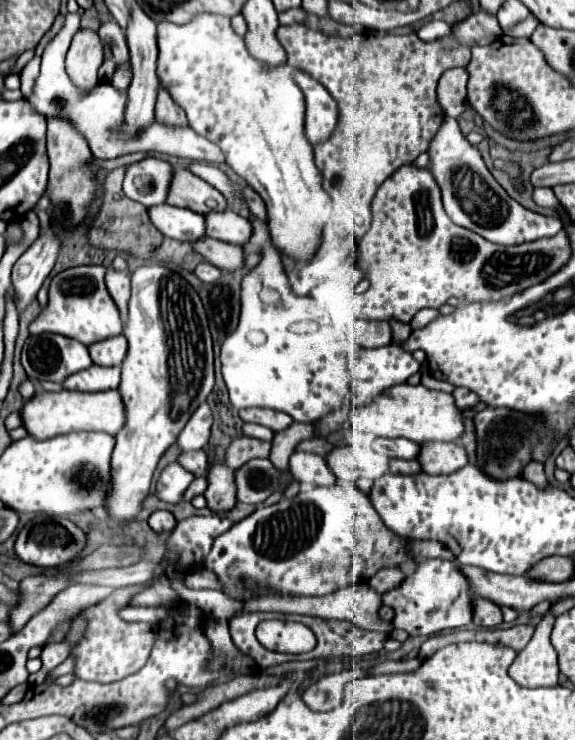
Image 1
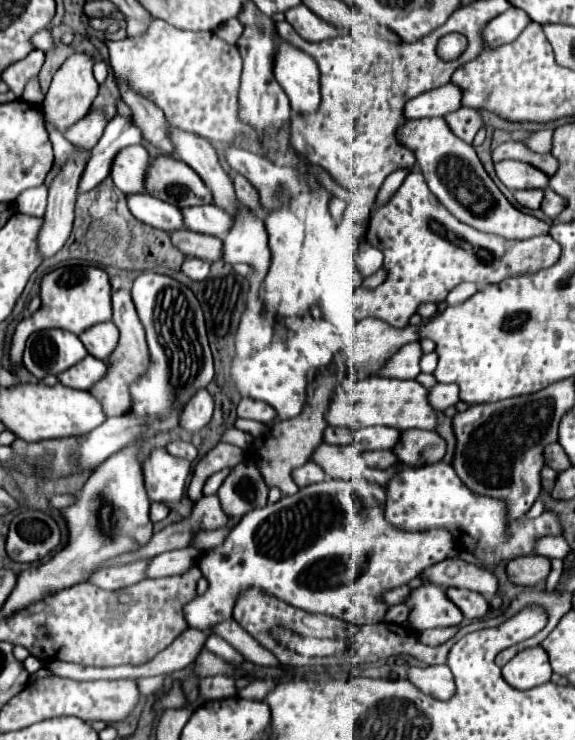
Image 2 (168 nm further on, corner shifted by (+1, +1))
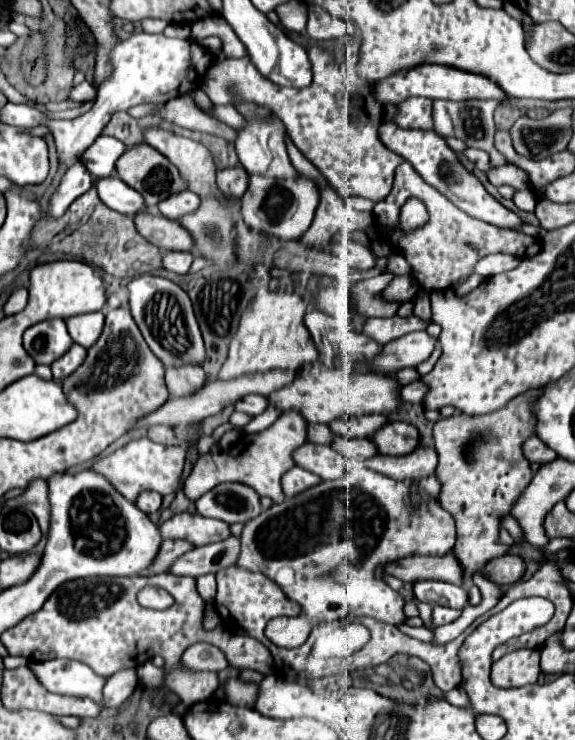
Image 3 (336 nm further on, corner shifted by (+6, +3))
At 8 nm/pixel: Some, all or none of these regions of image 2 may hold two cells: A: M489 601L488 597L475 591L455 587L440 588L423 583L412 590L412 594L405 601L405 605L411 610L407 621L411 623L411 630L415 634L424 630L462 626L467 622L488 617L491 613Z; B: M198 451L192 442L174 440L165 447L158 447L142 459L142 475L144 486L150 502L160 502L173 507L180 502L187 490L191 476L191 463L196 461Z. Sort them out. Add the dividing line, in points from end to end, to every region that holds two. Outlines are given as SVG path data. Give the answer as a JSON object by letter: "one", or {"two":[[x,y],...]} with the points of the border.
{"A":{"two":[[444,588],[443,592],[457,606],[466,622]]},"B":{"two":[[165,447],[172,454],[186,458],[191,462]]}}

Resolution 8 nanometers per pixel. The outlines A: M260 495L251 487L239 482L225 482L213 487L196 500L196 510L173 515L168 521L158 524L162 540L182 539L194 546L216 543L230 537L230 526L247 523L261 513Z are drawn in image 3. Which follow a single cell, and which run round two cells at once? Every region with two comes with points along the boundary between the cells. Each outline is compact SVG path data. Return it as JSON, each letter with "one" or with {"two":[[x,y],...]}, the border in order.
{"A":{"two":[[195,511],[204,516],[219,518],[228,525]]}}

